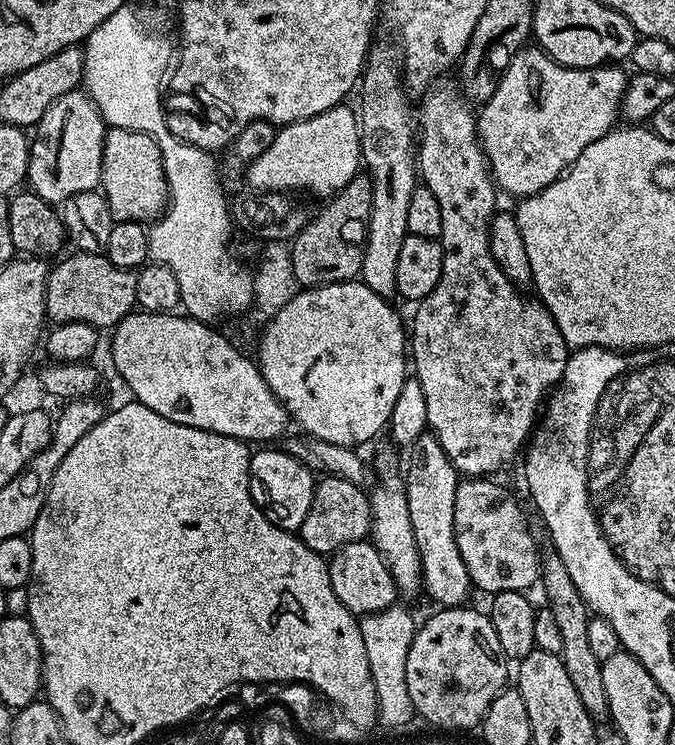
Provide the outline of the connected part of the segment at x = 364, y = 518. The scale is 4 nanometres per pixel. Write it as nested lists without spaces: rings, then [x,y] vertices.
[[[325,475],[314,490],[314,502],[310,504],[310,514],[302,522],[299,537],[310,550],[321,554],[337,552],[350,542],[368,540],[372,531],[372,502],[369,493],[346,478]]]

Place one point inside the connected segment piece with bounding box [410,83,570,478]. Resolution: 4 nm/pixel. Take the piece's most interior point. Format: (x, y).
(487, 360)

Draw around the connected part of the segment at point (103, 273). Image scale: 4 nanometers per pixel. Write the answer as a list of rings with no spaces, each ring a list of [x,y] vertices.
[[[76,250],[72,254],[73,256],[68,256],[65,260],[57,259],[55,261],[57,264],[51,265],[48,285],[46,286],[46,306],[44,307],[47,319],[53,325],[65,324],[66,322],[86,322],[97,330],[115,328],[122,318],[126,318],[128,313],[137,307],[136,272],[114,266],[101,253],[86,253]]]

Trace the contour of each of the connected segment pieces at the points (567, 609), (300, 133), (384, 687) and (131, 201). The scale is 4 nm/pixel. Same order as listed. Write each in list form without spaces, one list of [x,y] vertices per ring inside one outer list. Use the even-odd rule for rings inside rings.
[[[550,552],[549,555],[547,553],[541,561],[540,586],[541,589],[544,588],[550,600],[548,607],[555,616],[558,630],[562,631],[563,650],[560,657],[566,666],[566,672],[578,691],[582,704],[586,706],[587,712],[592,715],[593,719],[600,720],[600,717],[604,718],[608,713],[608,703],[602,681],[602,662],[596,659],[594,653],[591,652],[590,641],[587,638],[587,627],[591,620],[590,609],[578,594],[577,587],[570,578],[569,570],[566,569],[566,564],[555,552]]]
[[[348,106],[331,108],[314,118],[299,120],[293,124],[283,125],[277,131],[276,137],[262,150],[258,158],[254,158],[248,165],[248,180],[253,189],[258,192],[287,192],[301,194],[309,192],[312,196],[331,198],[355,178],[362,168],[360,154],[360,121],[357,113]]]
[[[393,606],[375,612],[369,616],[359,617],[364,643],[364,659],[370,662],[374,708],[388,728],[400,728],[416,716],[414,702],[410,702],[410,690],[406,686],[406,656],[416,637],[418,620],[415,620],[406,609]]]
[[[108,128],[103,142],[103,166],[100,190],[114,222],[138,220],[154,222],[168,204],[168,179],[165,177],[161,148],[142,131]]]

